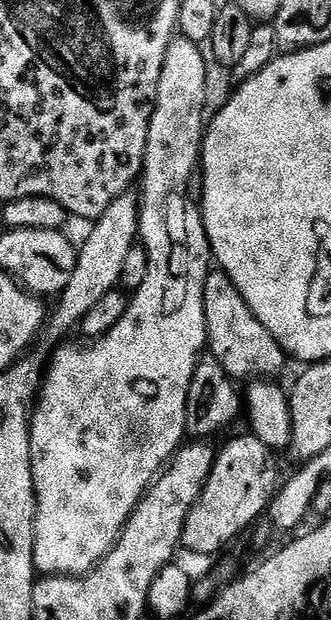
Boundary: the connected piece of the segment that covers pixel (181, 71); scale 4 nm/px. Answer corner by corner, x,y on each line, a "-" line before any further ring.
183,38
173,39
172,44
166,50
166,62
162,66
162,78
158,82
158,94
156,95
156,105
152,111
152,117
150,118
150,130
148,131
148,137
146,138
146,154
144,155
144,171
142,173
142,185
144,184
144,192
140,196
140,235
139,239
142,241
142,247
148,252
148,273
146,274
146,282
142,282
142,286
137,292
131,293
128,301
128,309
126,314
122,314
122,322
118,322
118,326
114,326
114,330
110,330
107,335
100,337
99,340
89,343
89,348
83,348
80,344
68,344
57,347
55,351
51,353
48,361
48,367
44,374
44,382
40,386
38,393
38,399
34,405
34,411
32,413
32,473
34,474
34,486
36,487
36,537
34,538
34,562
36,563
37,573
44,576
82,576
85,572
91,572
105,556
108,555
108,551
116,545
116,539
120,537
120,532
128,525
128,520
132,516
132,511
140,505
140,499
148,492
148,489
156,483
156,477
168,467
173,456
180,451
182,445
186,440
186,398
190,394
190,382
194,378
194,370
200,365
202,357
206,352
206,345
208,342
208,331
206,330
206,314
204,313
204,283
208,277
210,271
210,249
208,246
208,235
204,229
204,217
201,209
196,207
190,202
190,198
187,197
188,181
195,177
198,172
198,165
202,160
202,149
204,146
204,134
206,131
206,116
204,120
204,111
208,108
208,64
210,60
207,55
202,53
201,45
190,42

